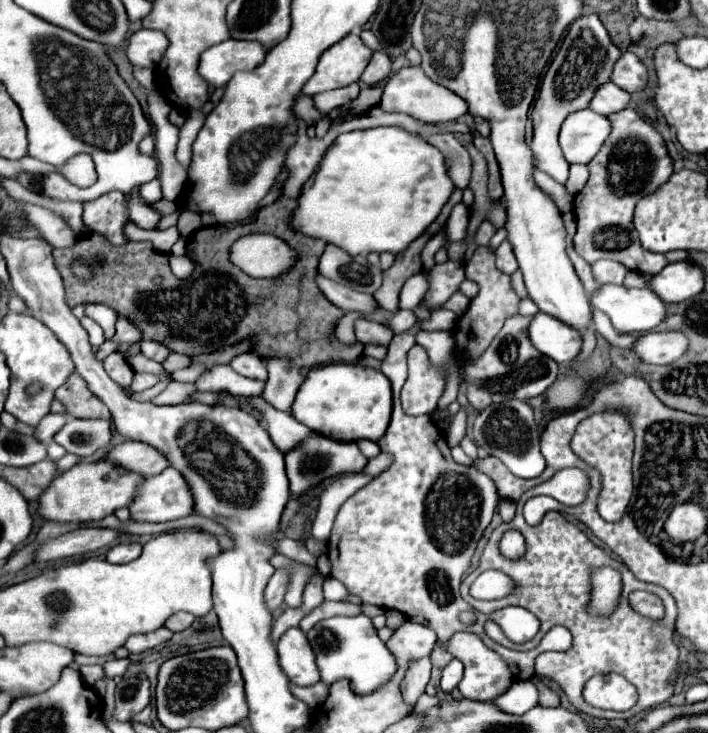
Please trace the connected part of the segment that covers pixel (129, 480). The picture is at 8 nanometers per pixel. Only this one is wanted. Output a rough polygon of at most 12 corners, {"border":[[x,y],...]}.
{"border":[[80,462],[40,496],[58,522],[100,520],[134,500],[142,474]]}

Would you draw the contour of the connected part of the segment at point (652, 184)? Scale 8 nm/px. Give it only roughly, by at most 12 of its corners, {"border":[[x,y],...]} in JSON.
{"border":[[632,108],[588,164],[574,246],[658,274],[690,258],[644,250],[640,196],[674,172],[662,136]]}

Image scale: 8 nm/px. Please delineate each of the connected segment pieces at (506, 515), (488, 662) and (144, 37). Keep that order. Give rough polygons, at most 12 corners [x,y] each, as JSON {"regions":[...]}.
{"regions":[[[500,500],[498,512],[510,522],[516,512],[516,502]],[[456,632],[450,652],[464,664],[458,690],[492,700],[512,684],[508,666],[476,634]],[[138,30],[126,40],[134,66],[154,68],[168,46],[156,30]]]}

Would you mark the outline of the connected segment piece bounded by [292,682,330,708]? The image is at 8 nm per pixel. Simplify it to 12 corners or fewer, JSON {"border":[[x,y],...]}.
{"border":[[328,684],[296,688],[292,692],[310,708],[328,698]]}

